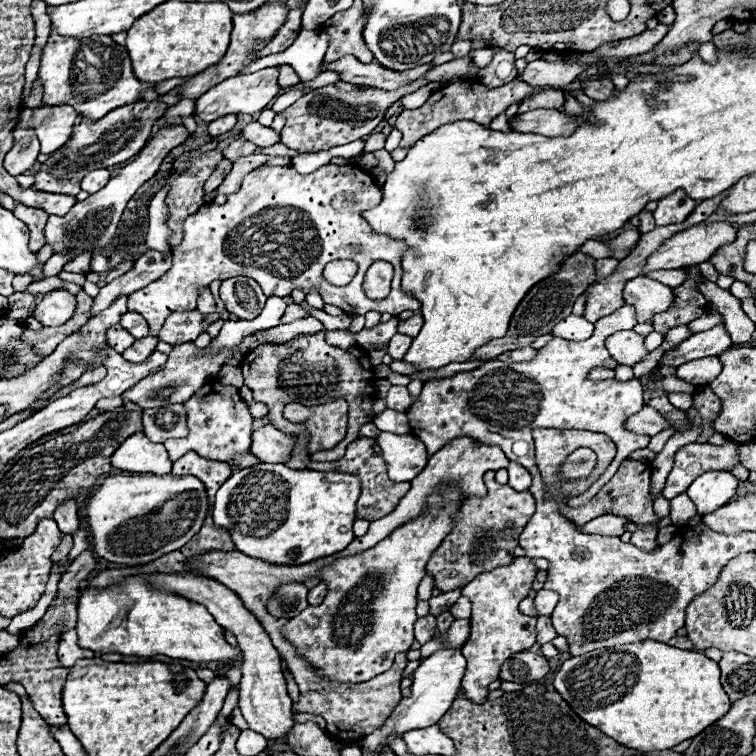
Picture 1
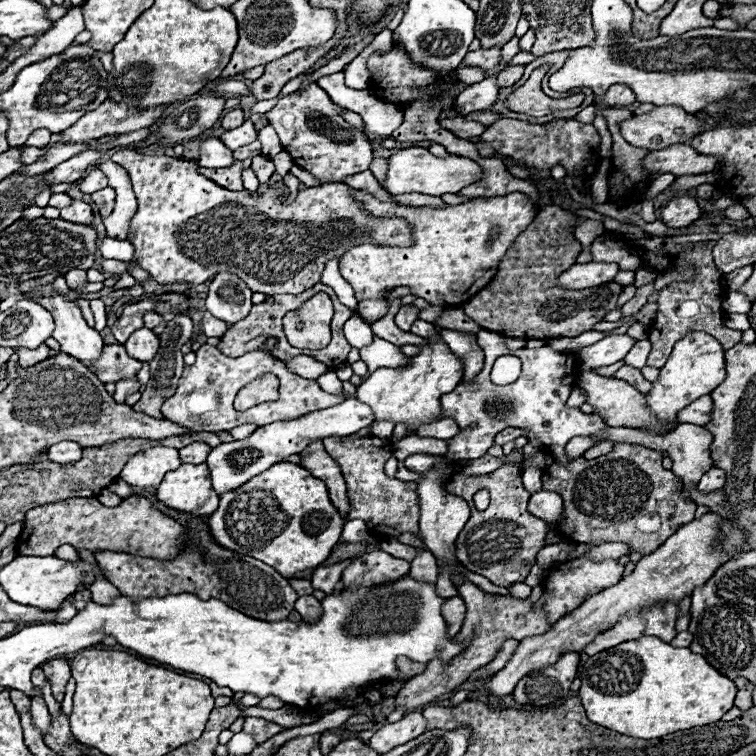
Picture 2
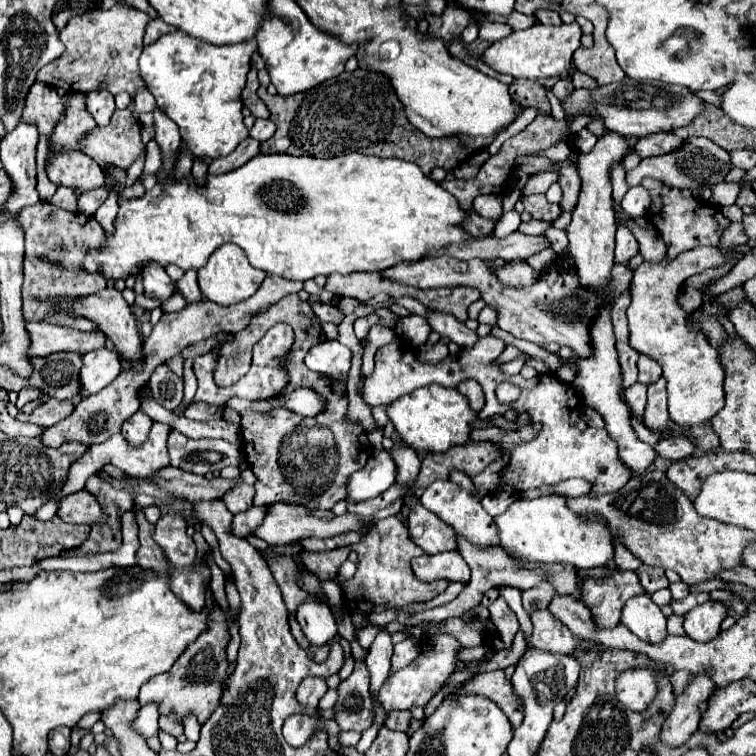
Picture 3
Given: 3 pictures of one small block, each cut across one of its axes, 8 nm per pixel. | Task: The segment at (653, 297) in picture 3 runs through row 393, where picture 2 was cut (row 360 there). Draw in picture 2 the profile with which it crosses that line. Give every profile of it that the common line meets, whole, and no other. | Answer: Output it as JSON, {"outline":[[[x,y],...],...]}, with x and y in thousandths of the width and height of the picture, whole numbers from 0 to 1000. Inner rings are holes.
{"outline":[[[913,439],[894,452],[884,479],[873,487],[873,497],[862,508],[862,516],[852,521],[854,537],[862,548],[868,548],[876,566],[889,569],[897,563],[894,545],[899,545],[905,534],[913,534],[915,529],[923,529],[931,521],[939,521],[942,513],[947,513],[958,500],[958,463],[950,450],[931,439]]]}

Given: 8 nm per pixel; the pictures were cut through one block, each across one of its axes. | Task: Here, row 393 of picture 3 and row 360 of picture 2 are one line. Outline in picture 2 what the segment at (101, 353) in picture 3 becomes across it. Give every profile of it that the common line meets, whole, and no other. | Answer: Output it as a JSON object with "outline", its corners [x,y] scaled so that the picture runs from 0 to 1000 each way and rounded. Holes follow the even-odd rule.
{"outline":[[[66,376],[45,384],[58,386],[53,402],[63,407],[63,413],[69,413],[71,418],[71,447],[82,455],[82,466],[98,471],[101,476],[108,476],[111,481],[127,479],[135,468],[138,450],[124,434],[111,426],[106,407],[95,397],[85,397],[82,392],[77,392]]]}

